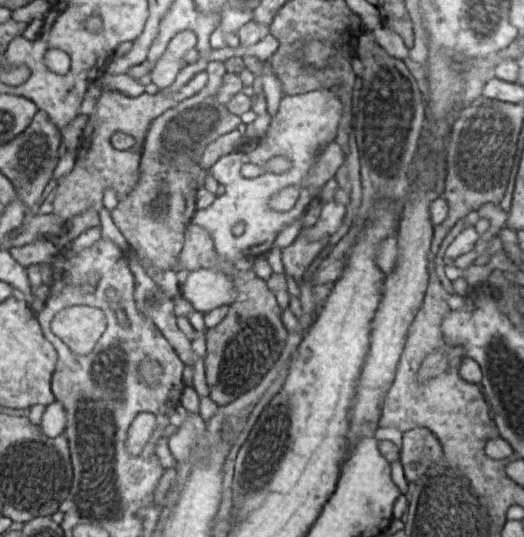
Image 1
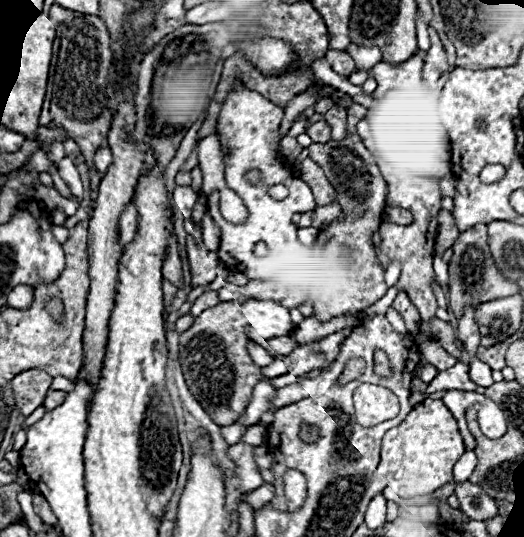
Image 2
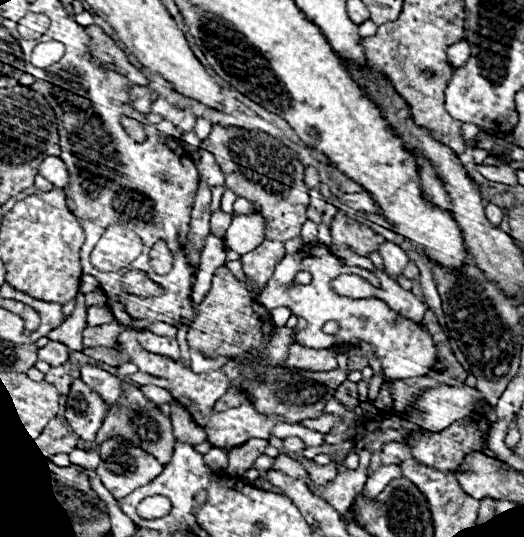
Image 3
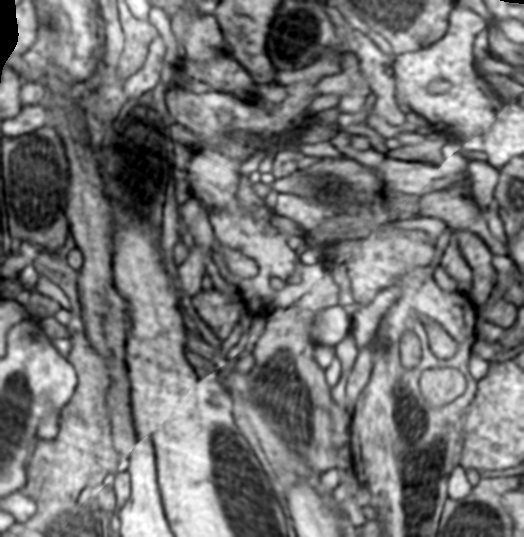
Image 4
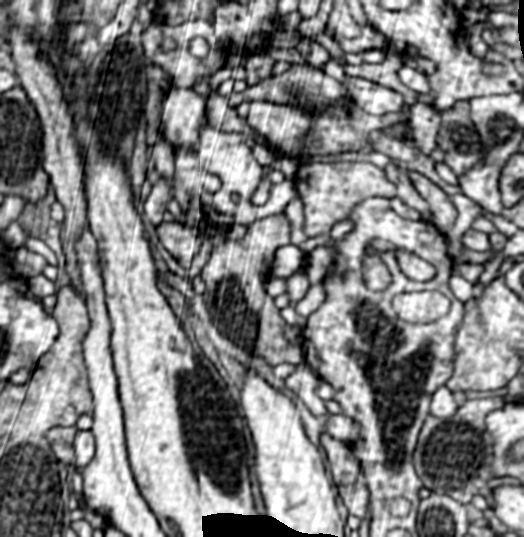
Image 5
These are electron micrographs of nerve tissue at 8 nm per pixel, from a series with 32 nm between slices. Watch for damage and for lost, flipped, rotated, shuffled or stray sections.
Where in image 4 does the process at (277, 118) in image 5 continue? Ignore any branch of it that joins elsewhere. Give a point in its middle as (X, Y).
(309, 215)

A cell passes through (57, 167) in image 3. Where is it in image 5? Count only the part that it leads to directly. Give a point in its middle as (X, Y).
(442, 406)

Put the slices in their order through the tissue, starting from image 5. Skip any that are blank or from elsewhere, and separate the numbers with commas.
5, 4, 3, 2, 1

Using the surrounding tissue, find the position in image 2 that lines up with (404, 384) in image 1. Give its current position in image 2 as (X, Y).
(72, 337)

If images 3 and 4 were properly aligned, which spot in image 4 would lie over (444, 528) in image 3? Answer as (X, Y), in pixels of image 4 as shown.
(261, 6)

